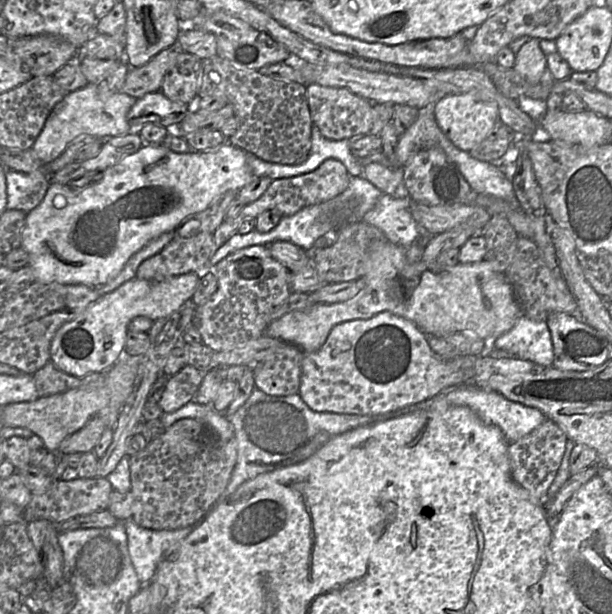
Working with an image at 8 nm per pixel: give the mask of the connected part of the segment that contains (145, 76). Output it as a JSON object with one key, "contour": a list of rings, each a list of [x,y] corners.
{"contour":[[[176,41],[144,65],[130,68],[121,92],[138,99],[147,93],[159,91],[166,71],[173,65],[178,54],[182,51],[181,46]]]}

